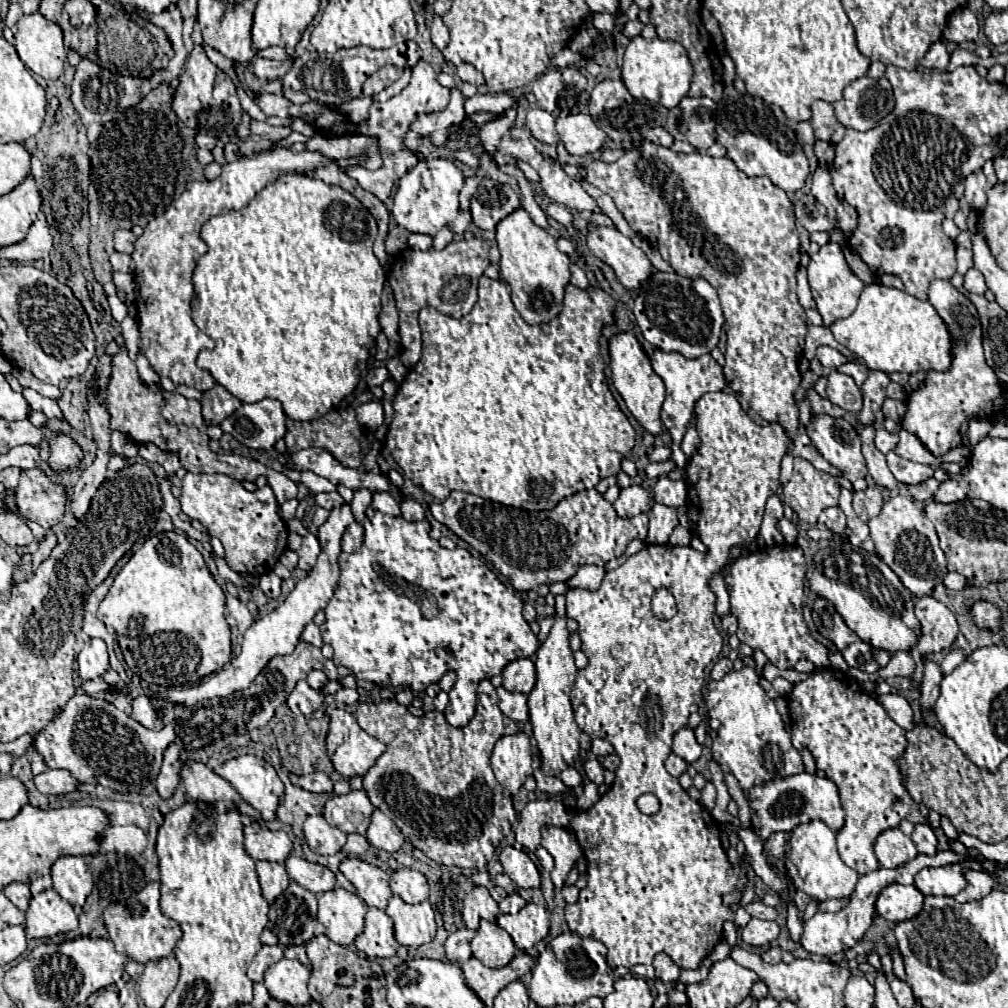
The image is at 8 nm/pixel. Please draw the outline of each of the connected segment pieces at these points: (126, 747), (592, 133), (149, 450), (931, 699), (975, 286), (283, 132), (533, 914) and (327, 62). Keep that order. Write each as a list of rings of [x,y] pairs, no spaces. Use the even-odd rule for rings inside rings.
[[[76,694],[66,702],[60,714],[36,734],[32,746],[48,768],[64,768],[78,782],[100,784],[114,792],[138,792],[156,780],[162,754],[174,738],[172,724],[154,732],[102,698]]]
[[[570,114],[566,118],[558,118],[556,128],[566,150],[574,156],[594,154],[602,150],[608,140],[606,132],[594,124],[590,114]]]
[[[140,444],[140,446],[138,446],[138,454],[140,454],[144,460],[156,462],[156,464],[162,464],[162,462],[168,458],[168,454],[162,452],[162,450],[160,450],[158,446],[154,446],[154,444]]]
[[[924,660],[924,678],[922,678],[922,696],[920,696],[922,710],[928,710],[934,706],[940,694],[940,682],[942,682],[942,672],[938,664],[932,660]]]
[[[970,268],[964,276],[964,290],[974,292],[974,294],[984,294],[986,292],[986,282],[984,282],[982,272],[978,272],[976,268]]]
[[[252,120],[252,134],[258,134],[260,138],[264,138],[264,140],[268,140],[268,142],[274,144],[274,142],[280,142],[286,136],[290,136],[292,128],[274,128],[274,126],[266,124],[266,122]]]
[[[526,904],[518,914],[500,914],[497,924],[512,936],[518,950],[528,952],[546,938],[550,916],[544,906]]]
[[[412,40],[392,46],[388,50],[374,50],[368,46],[356,46],[348,50],[338,50],[330,56],[320,56],[318,52],[306,52],[302,56],[294,58],[294,64],[290,66],[288,74],[282,78],[284,88],[306,92],[312,100],[320,100],[326,104],[342,104],[346,100],[358,98],[362,92],[362,84],[366,78],[370,78],[378,68],[386,64],[400,66],[400,58],[405,58],[406,67],[413,67],[421,59],[422,51]]]

